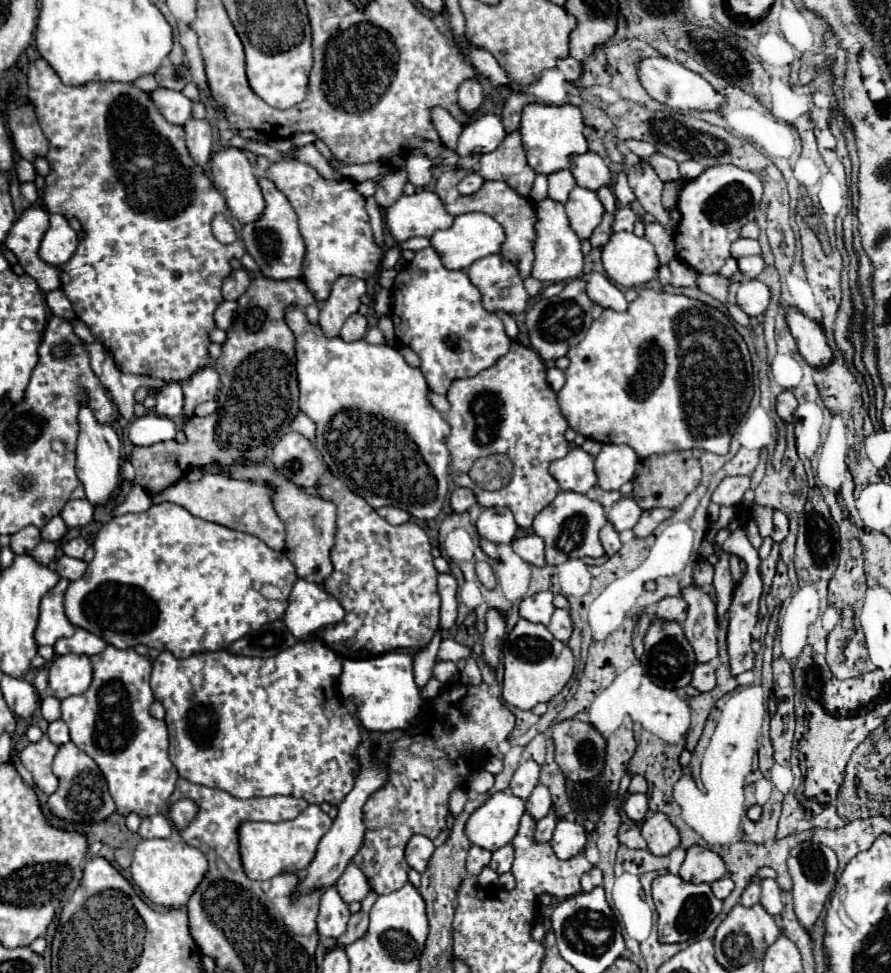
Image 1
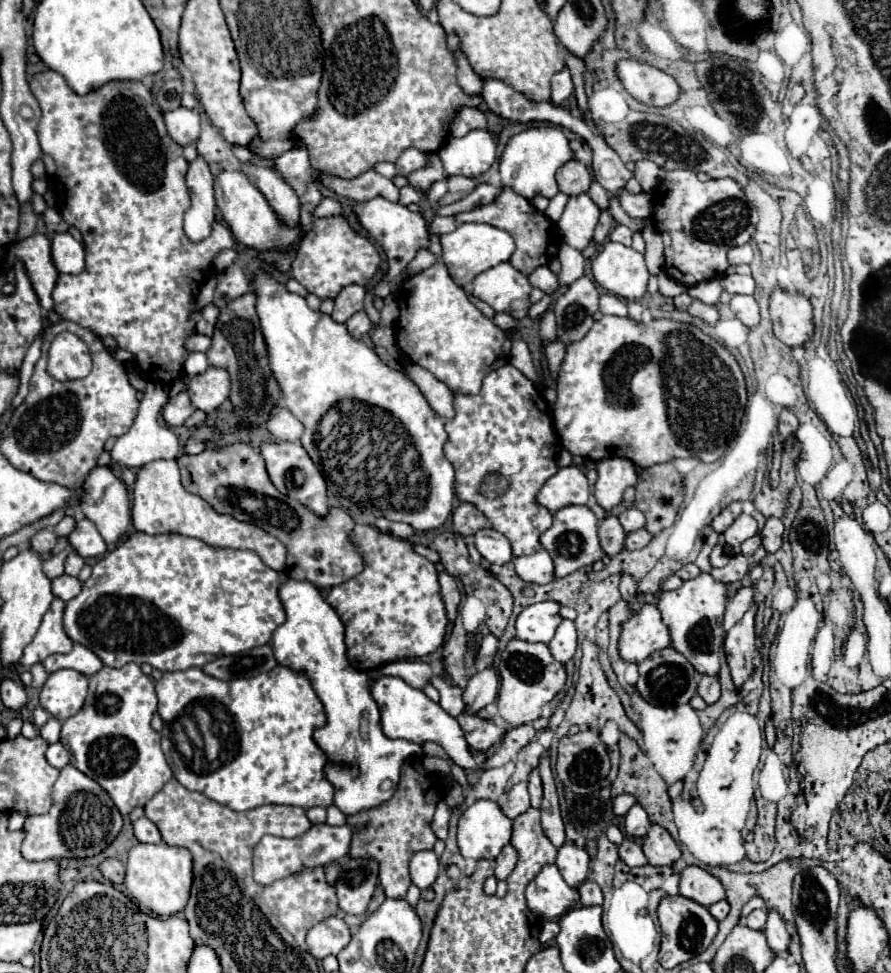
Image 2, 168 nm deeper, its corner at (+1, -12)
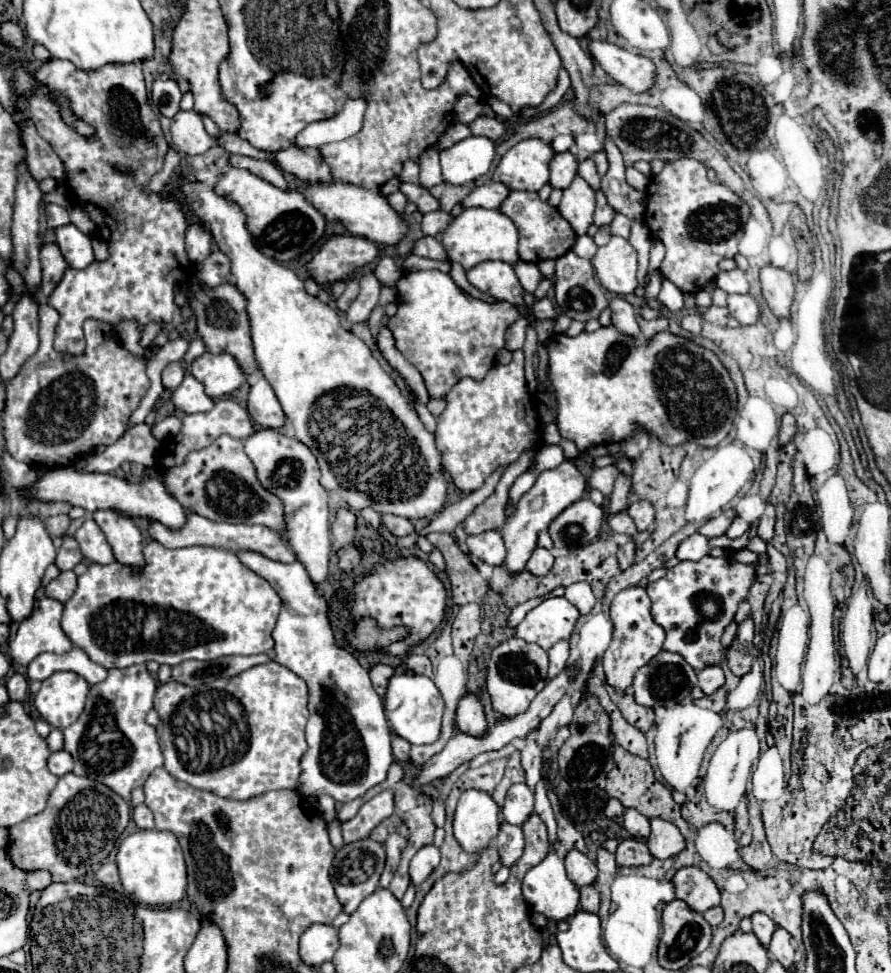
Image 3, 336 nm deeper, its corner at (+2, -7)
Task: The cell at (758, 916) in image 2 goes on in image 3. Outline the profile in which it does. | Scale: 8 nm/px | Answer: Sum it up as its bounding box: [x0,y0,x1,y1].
[751,914,777,948]

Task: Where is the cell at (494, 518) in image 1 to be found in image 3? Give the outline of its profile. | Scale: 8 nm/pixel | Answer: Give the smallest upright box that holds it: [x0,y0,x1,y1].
[467,530,505,566]

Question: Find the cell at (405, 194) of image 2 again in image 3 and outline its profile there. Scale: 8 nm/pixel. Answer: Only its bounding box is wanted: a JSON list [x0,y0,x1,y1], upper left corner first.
[387,192,407,214]

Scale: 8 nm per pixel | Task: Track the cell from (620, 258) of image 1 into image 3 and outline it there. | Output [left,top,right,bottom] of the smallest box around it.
[591,236,637,294]

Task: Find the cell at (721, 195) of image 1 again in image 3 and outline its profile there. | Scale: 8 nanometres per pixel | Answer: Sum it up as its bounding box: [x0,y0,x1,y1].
[643,158,749,294]

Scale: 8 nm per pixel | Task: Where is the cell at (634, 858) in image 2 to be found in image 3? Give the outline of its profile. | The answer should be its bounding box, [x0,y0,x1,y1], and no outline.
[615,838,653,866]

